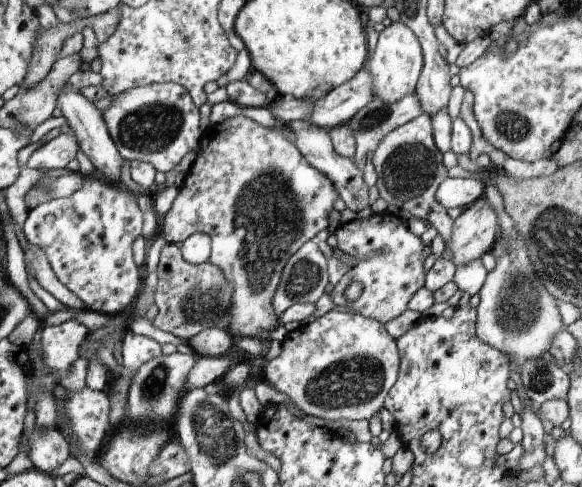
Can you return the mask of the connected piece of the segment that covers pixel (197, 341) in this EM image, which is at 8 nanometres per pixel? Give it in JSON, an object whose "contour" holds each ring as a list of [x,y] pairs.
{"contour":[[[223,325],[209,327],[191,337],[187,345],[198,358],[221,357],[233,346],[231,336],[232,334]]]}

